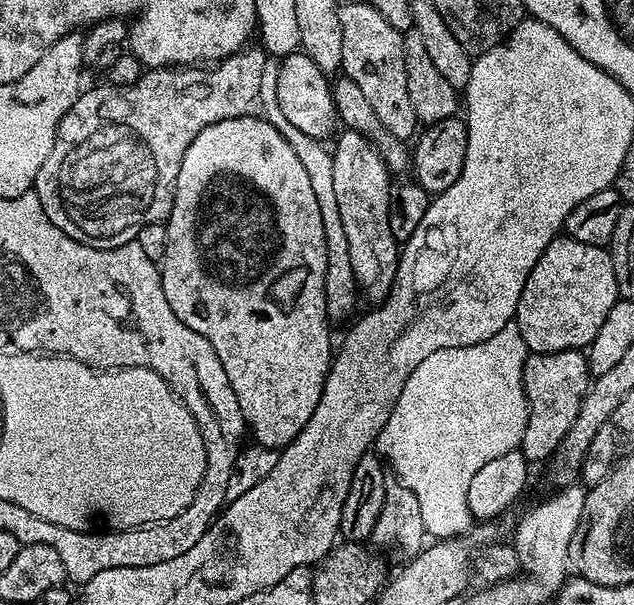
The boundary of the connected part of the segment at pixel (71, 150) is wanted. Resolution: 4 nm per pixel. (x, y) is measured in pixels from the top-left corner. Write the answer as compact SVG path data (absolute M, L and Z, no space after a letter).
M247 46L242 51L234 53L233 56L226 57L225 60L217 61L211 67L214 68L211 72L206 69L209 68L206 66L155 68L143 71L143 76L135 84L110 84L107 88L94 88L91 92L83 91L73 106L64 114L58 127L56 142L52 146L52 154L48 154L48 158L44 158L44 166L40 166L34 179L33 191L37 192L40 198L44 214L48 214L51 222L60 230L64 230L64 234L68 234L68 238L93 248L119 248L125 244L135 243L142 227L165 221L166 217L170 215L174 201L176 174L180 174L180 162L184 162L184 150L188 150L188 146L192 146L196 134L200 134L200 130L204 130L216 122L245 116L253 109L250 107L258 100L260 77L264 75L264 62L267 58L267 53L261 47Z

